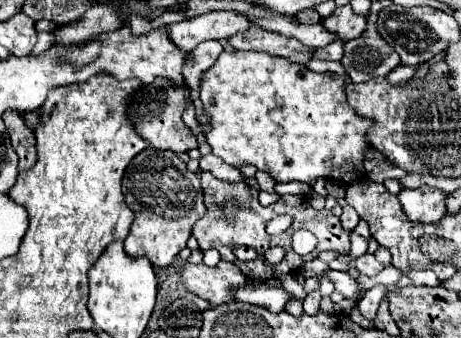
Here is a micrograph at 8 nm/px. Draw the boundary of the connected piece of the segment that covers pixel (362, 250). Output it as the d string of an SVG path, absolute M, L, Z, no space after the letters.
M351 231L350 240L351 240L351 248L349 254L351 256L357 258L367 253L368 241L366 239L359 236L354 231Z

